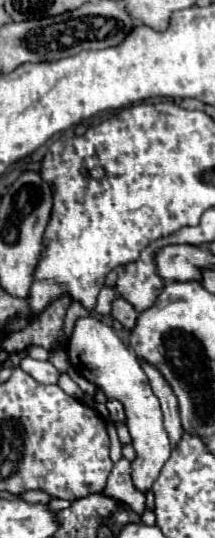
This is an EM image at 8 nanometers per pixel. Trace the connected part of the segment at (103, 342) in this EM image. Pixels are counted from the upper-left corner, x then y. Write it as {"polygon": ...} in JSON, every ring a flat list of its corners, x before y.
{"polygon":[[83,317,77,321,69,345,67,345,67,355,73,365,73,369,83,375,87,381,95,383,107,399,117,399,127,415,127,427,131,433,131,443,135,447,135,459,131,461,131,479,137,491,147,493,155,479,159,477,161,467,171,455,171,445,169,437,165,435,163,429,163,419,161,419,161,407,159,399,153,395,149,379,145,371,141,369,141,363,133,351,129,351,121,339,115,335,115,331,101,323,95,317]]}

